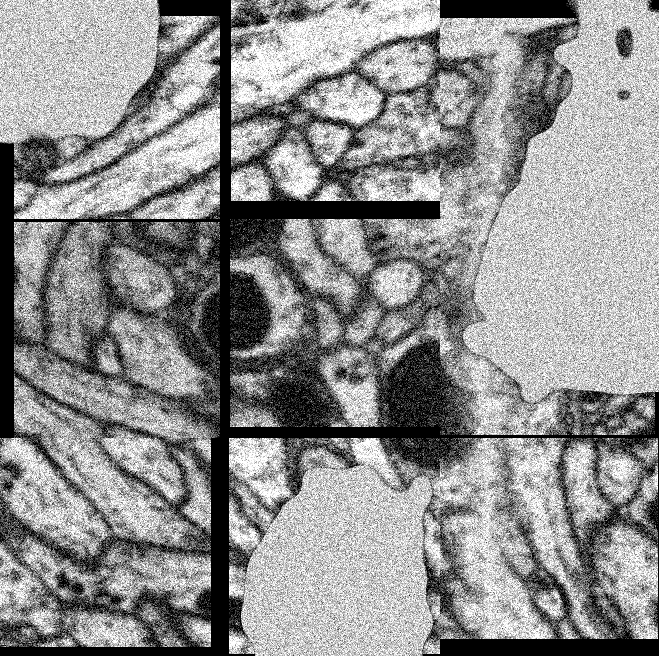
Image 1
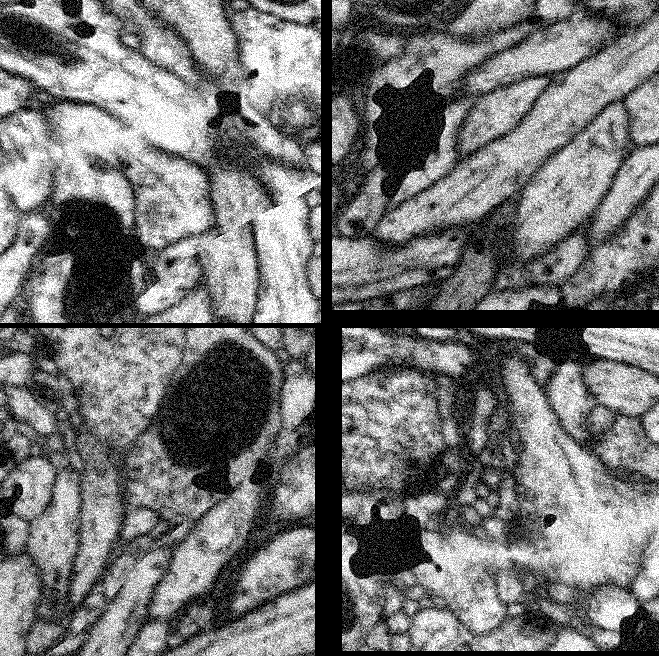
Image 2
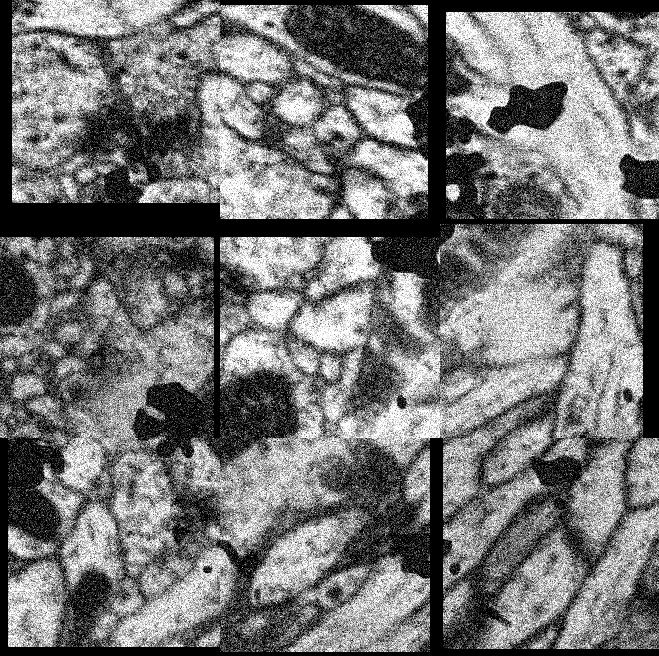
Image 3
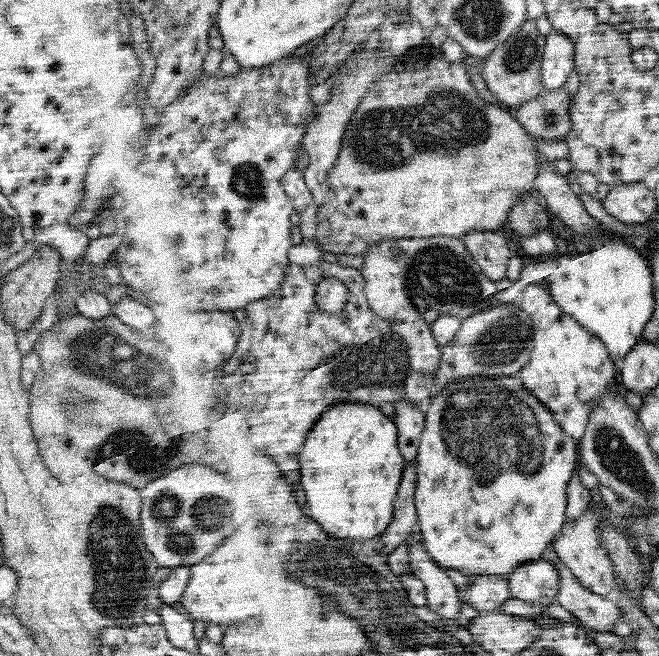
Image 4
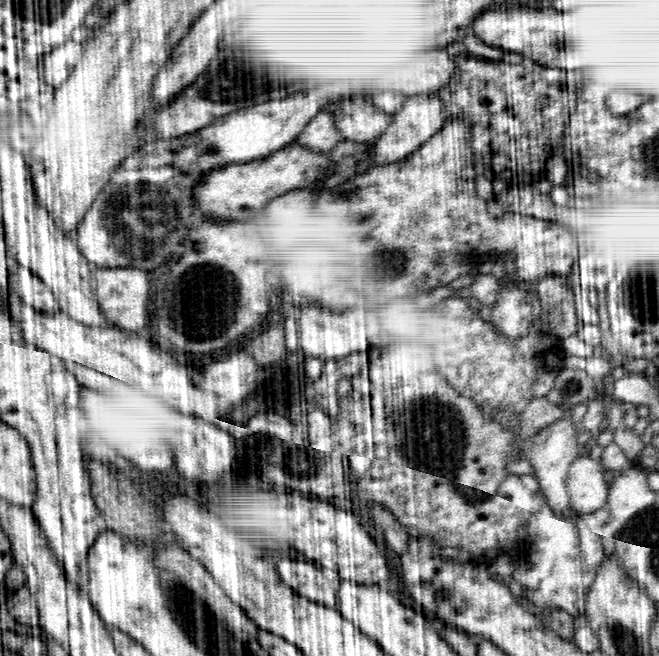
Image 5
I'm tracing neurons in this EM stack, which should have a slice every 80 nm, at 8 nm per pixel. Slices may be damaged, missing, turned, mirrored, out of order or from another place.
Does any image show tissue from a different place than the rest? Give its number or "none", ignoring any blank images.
4

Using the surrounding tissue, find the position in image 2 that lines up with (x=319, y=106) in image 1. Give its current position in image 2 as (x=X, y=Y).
(x=35, y=97)

